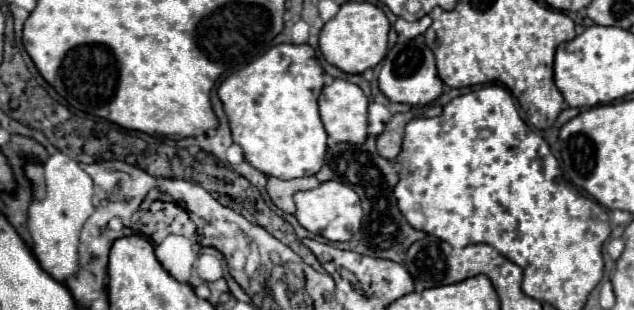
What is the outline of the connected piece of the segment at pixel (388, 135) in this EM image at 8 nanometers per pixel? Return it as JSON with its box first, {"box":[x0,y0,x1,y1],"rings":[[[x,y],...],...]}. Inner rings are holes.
{"box":[377,112,413,160],"rings":[[[405,112],[405,114],[395,114],[387,124],[385,130],[377,136],[377,152],[387,158],[387,160],[395,160],[395,156],[399,154],[399,146],[403,140],[403,126],[413,118],[413,112]]]}

